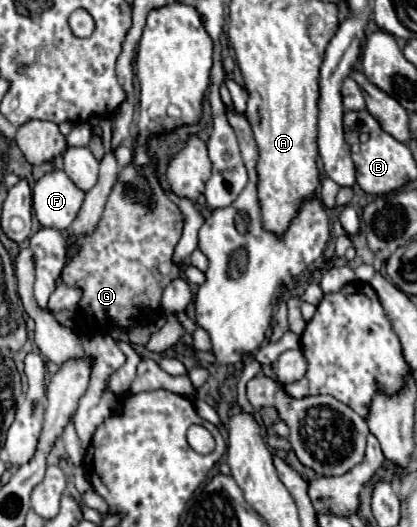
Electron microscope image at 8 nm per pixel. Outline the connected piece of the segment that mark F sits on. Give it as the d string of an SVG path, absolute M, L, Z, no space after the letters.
M61 169L45 173L33 185L35 217L41 225L53 225L61 231L71 227L83 199L85 193L81 193Z

